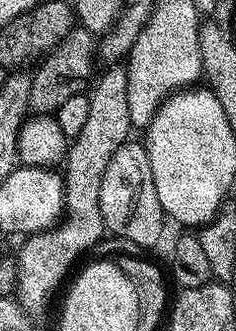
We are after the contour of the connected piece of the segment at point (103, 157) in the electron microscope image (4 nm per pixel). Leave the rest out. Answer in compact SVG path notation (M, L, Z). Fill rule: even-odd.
M110 66L106 73L99 75L93 81L89 89L90 105L88 106L88 118L85 125L69 141L66 159L64 161L64 179L66 182L66 207L64 209L64 222L50 229L49 232L39 232L31 235L30 240L22 248L22 253L16 256L18 266L17 295L31 309L38 308L58 287L66 275L71 275L70 267L77 256L82 256L101 236L106 232L106 223L102 221L100 210L100 182L104 182L104 170L108 170L108 162L112 162L112 154L120 150L120 146L131 139L132 125L128 114L128 74L125 67Z

